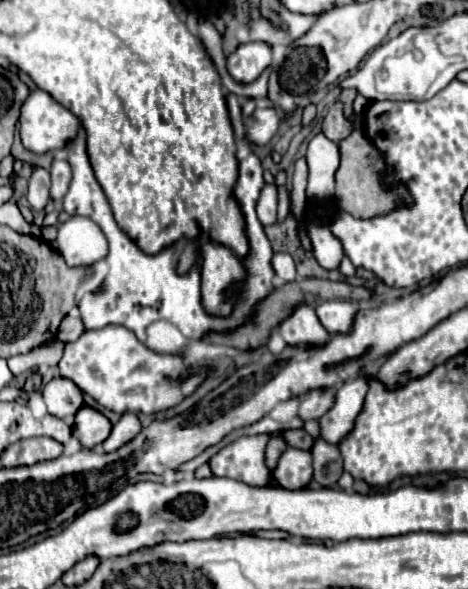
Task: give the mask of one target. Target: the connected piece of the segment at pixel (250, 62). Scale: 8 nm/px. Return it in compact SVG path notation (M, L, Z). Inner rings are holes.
M248 42L238 46L228 58L226 58L226 68L228 74L238 82L238 84L250 84L254 82L264 68L272 64L272 54L270 46L264 42Z

